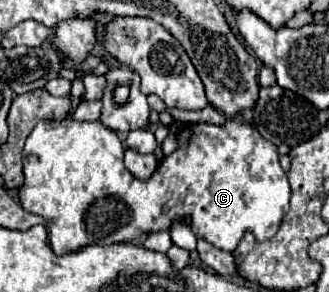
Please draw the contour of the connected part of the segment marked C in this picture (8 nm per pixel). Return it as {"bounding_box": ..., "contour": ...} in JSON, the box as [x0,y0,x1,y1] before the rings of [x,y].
{"bounding_box":[19,118,291,256],"contour":[[[65,118],[65,120],[41,120],[37,122],[37,126],[33,128],[33,132],[27,136],[25,148],[23,148],[23,174],[25,174],[25,182],[19,188],[19,204],[23,206],[23,210],[31,212],[31,214],[39,214],[47,220],[49,226],[49,244],[51,250],[57,256],[63,256],[67,252],[77,252],[85,246],[91,244],[99,244],[99,246],[107,246],[107,244],[117,244],[117,242],[125,242],[125,240],[133,240],[133,242],[143,242],[147,238],[149,232],[159,232],[159,230],[167,230],[169,224],[173,220],[181,220],[185,224],[189,224],[193,228],[193,232],[201,238],[205,238],[207,242],[211,242],[213,246],[225,250],[225,252],[233,252],[239,244],[239,240],[243,238],[243,234],[247,230],[251,230],[255,234],[257,240],[269,240],[275,236],[275,232],[281,226],[281,220],[285,216],[285,212],[289,210],[289,196],[291,196],[291,188],[287,182],[287,174],[283,172],[283,168],[279,166],[279,154],[277,154],[277,146],[271,144],[269,140],[265,140],[255,128],[251,128],[247,122],[239,122],[235,118],[227,120],[225,126],[213,126],[213,124],[187,124],[179,136],[181,140],[181,148],[177,152],[173,152],[171,156],[165,156],[161,160],[161,164],[157,166],[155,174],[149,180],[137,180],[133,178],[127,168],[124,166],[124,144],[117,134],[111,128],[105,128],[99,122],[77,122]]]}

